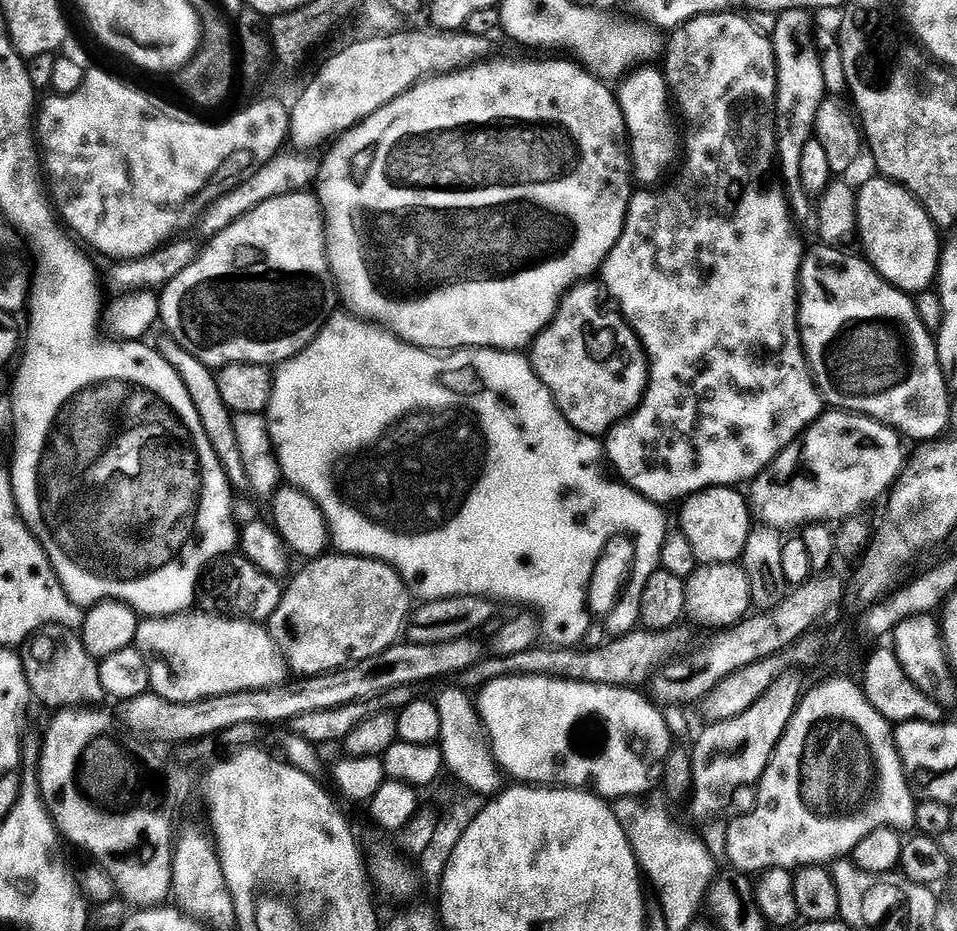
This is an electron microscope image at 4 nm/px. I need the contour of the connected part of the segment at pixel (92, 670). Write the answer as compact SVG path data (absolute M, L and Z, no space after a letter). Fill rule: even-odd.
M47 624L32 637L27 648L28 656L25 655L23 661L28 686L46 707L51 710L80 710L105 703L97 657L88 653L84 637L77 629Z

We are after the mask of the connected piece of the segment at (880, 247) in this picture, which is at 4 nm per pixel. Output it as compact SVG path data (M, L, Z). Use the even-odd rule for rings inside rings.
M883 178L866 182L856 197L856 222L858 240L864 243L863 255L884 280L909 294L924 292L937 283L941 233L919 200L901 184Z

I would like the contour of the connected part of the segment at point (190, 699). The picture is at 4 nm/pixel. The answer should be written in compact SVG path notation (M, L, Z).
M224 616L187 618L144 618L136 631L134 647L142 654L148 667L148 683L151 691L167 700L169 705L191 706L216 696L228 696L241 692L258 692L273 689L285 683L286 663L276 644L272 641L269 629L263 623L248 619Z

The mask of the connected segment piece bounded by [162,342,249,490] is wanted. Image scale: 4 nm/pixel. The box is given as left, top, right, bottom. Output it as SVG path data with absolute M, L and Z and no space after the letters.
M172 342L172 345L168 349L163 349L162 355L179 372L182 382L186 386L186 390L190 394L194 406L198 410L198 418L202 418L202 426L206 426L206 432L210 438L210 442L214 446L214 450L226 470L228 480L232 483L233 489L247 489L249 482L247 480L247 472L243 468L242 456L239 454L238 438L235 437L235 426L233 424L234 413L224 400L222 384L218 379L217 373L209 368L207 364L203 364L199 358L193 356L187 348L176 342Z

